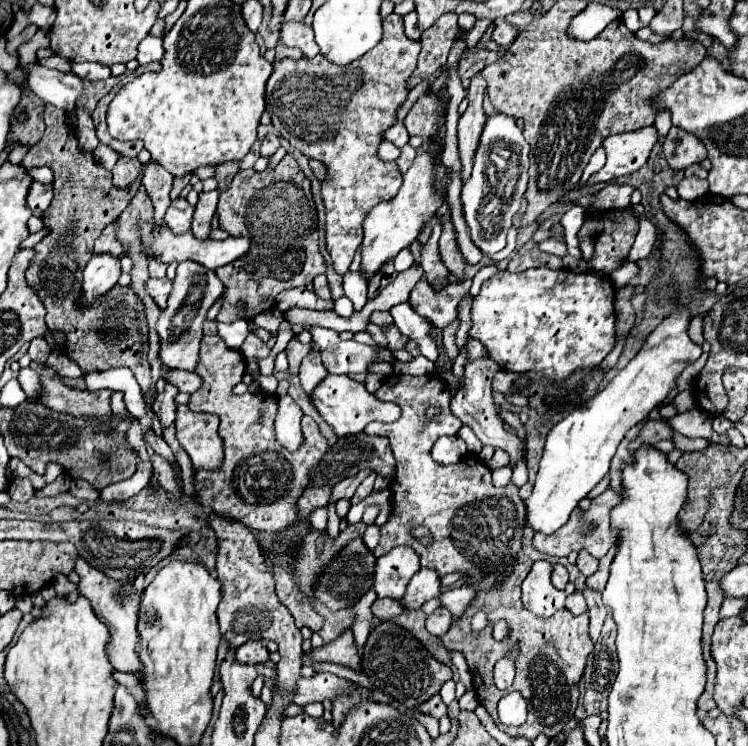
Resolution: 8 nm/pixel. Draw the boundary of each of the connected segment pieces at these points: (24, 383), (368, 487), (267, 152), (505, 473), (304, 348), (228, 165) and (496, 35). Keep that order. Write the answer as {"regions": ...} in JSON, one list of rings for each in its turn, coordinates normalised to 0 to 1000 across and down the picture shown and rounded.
{"regions":[[[[31,492],[28,497],[25,497],[25,513],[28,513],[28,521],[33,524],[33,529],[36,529],[36,535],[44,535],[44,532],[49,532],[49,521],[55,521],[55,516],[52,516],[52,511],[49,511],[49,500],[41,495],[41,492]]],[[[496,634],[491,642],[485,642],[485,647],[477,653],[475,664],[469,666],[469,674],[472,674],[472,677],[480,674],[480,672],[485,672],[488,666],[493,666],[493,664],[499,661],[499,645],[501,645],[501,634]]],[[[357,181],[349,192],[346,205],[349,205],[349,210],[362,210],[370,200],[373,200],[373,184],[370,181]]],[[[678,623],[678,626],[670,626],[664,631],[659,631],[659,650],[662,653],[675,653],[684,639],[684,625]]],[[[389,454],[389,460],[384,462],[381,471],[384,471],[384,481],[386,481],[386,500],[397,503],[402,481],[408,479],[408,473],[413,473],[413,462],[405,462],[397,454]]],[[[305,216],[289,223],[286,237],[291,243],[294,257],[298,257],[306,251],[311,237],[321,227],[321,218],[321,216]]],[[[662,28],[662,39],[656,44],[656,52],[667,60],[680,60],[691,50],[691,39],[678,28]]]]}

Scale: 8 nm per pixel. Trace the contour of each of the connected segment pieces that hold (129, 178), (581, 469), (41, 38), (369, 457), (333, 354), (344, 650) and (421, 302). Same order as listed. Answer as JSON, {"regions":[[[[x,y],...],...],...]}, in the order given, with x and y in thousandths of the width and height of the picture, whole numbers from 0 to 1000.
{"regions":[[[[159,210],[159,216],[151,224],[151,245],[159,251],[178,245],[186,235],[186,224],[189,224],[189,218],[183,213]]],[[[905,414],[897,425],[892,425],[862,457],[860,468],[841,484],[841,489],[806,521],[801,524],[793,535],[787,535],[779,546],[763,551],[755,562],[750,562],[731,583],[731,594],[729,594],[729,605],[721,621],[721,631],[718,631],[718,642],[713,650],[710,664],[702,669],[702,680],[705,680],[705,693],[702,693],[702,704],[707,709],[713,709],[715,714],[729,714],[737,717],[742,714],[747,706],[753,706],[763,690],[763,685],[771,680],[771,674],[785,666],[785,661],[814,634],[814,621],[825,605],[825,597],[830,594],[830,588],[836,586],[836,580],[849,572],[854,564],[860,564],[870,548],[878,546],[878,540],[884,540],[892,527],[902,519],[902,511],[908,505],[908,500],[916,495],[918,487],[926,487],[929,481],[934,481],[937,476],[937,465],[929,462],[921,449],[918,449],[918,438],[921,438],[924,422],[916,414]]],[[[51,39],[31,63],[25,63],[23,79],[25,92],[33,95],[33,106],[39,119],[57,135],[68,138],[90,151],[100,146],[103,133],[111,122],[111,109],[98,98],[82,98],[76,92],[63,92],[49,87],[48,70],[67,60],[66,43]]],[[[488,580],[461,583],[461,586],[453,586],[451,594],[437,602],[432,615],[413,634],[410,653],[432,653],[432,650],[445,653],[448,647],[459,645],[467,637],[475,637],[483,629],[496,629],[496,631],[501,631],[501,634],[507,634],[517,642],[525,642],[525,623],[528,623],[525,607],[523,607],[515,586],[496,586],[496,583],[488,583]]],[[[428,437],[413,438],[418,457],[429,468],[432,489],[440,500],[451,503],[480,503],[491,500],[491,492],[496,484],[523,484],[525,476],[520,468],[507,465],[501,471],[493,462],[483,462],[477,457],[453,457],[453,446],[445,441],[432,441]]],[[[461,846],[451,859],[416,873],[416,881],[421,886],[443,886],[443,889],[464,891],[464,894],[477,897],[477,899],[480,899],[480,886],[483,886],[477,878],[477,870],[472,865],[472,849],[469,846]]],[[[624,371],[616,382],[600,379],[587,393],[582,393],[571,374],[563,374],[549,390],[547,406],[555,412],[555,417],[563,417],[566,425],[576,428],[587,441],[592,441],[611,428],[611,403],[616,401],[616,393],[627,390],[627,385],[630,371]]]]}

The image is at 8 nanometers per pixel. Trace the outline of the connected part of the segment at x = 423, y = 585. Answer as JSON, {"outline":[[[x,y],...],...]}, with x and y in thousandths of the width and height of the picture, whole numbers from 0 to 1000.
{"outline":[[[563,763],[549,773],[541,790],[541,798],[536,800],[536,808],[547,819],[560,816],[568,806],[587,798],[587,784],[590,784],[590,776],[579,763]]]}

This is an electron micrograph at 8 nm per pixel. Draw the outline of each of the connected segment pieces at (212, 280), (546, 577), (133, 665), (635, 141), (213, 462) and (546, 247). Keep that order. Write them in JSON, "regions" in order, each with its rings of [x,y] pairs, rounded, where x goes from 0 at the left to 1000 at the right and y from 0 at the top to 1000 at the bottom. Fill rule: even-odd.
{"regions":[[[[245,350],[237,358],[237,371],[231,377],[231,387],[226,395],[223,414],[215,417],[210,428],[210,449],[213,449],[213,484],[218,492],[230,496],[258,497],[263,489],[263,468],[271,452],[271,430],[279,412],[295,398],[298,382],[290,377],[290,369],[258,350]]],[[[715,752],[699,779],[699,811],[721,827],[737,827],[755,811],[755,795],[739,790],[737,765],[739,757],[734,752]]],[[[103,747],[100,749],[100,760],[98,765],[103,765],[106,771],[106,798],[116,800],[127,824],[132,827],[135,835],[143,838],[148,857],[146,857],[146,889],[151,891],[151,897],[156,899],[180,899],[189,894],[189,886],[183,883],[183,811],[186,811],[186,798],[178,792],[178,784],[172,779],[156,779],[148,773],[140,773],[135,765],[124,763],[114,749]]],[[[870,168],[865,173],[854,173],[852,178],[828,178],[828,181],[820,181],[820,184],[811,184],[806,189],[806,197],[811,202],[811,218],[803,229],[798,229],[795,235],[787,237],[787,243],[782,248],[774,248],[771,253],[777,251],[787,251],[787,248],[795,248],[795,245],[811,245],[822,237],[830,237],[830,235],[841,235],[852,227],[857,227],[862,218],[865,218],[865,210],[870,205],[870,197],[878,192],[878,173]]],[[[250,543],[237,546],[234,583],[258,618],[261,629],[287,629],[295,623],[298,597],[290,580],[290,559],[258,554]]],[[[731,320],[731,323],[721,326],[721,334],[729,336],[729,339],[737,339],[737,342],[745,342],[745,345],[755,345],[758,342],[755,326],[745,323],[745,320]]]]}

